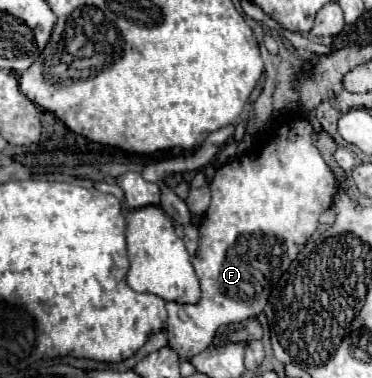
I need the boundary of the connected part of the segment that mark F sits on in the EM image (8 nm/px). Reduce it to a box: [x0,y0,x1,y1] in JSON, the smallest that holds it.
[165,119,337,361]

